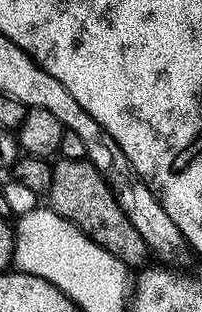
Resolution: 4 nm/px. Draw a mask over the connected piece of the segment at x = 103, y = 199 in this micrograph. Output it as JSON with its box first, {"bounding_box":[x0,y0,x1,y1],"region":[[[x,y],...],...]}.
{"bounding_box":[46,157,149,268],"region":[[[84,157],[59,159],[52,163],[52,184],[46,196],[52,210],[73,223],[83,235],[90,237],[90,241],[102,245],[106,253],[121,259],[129,268],[139,268],[145,262],[143,259],[149,258],[148,246],[146,241],[142,241],[138,229],[134,229],[134,225],[130,223],[130,217],[116,200],[116,194],[104,180],[102,173],[98,173],[98,169],[94,169],[94,165]]]}

